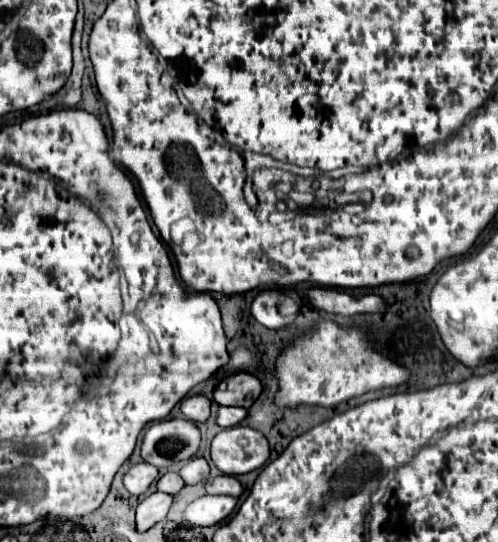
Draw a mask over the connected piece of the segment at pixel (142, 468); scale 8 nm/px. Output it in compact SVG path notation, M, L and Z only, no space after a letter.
M146 461L136 463L128 469L128 473L124 475L124 487L132 493L132 495L142 495L148 491L148 487L158 479L158 469L154 465L148 465Z

